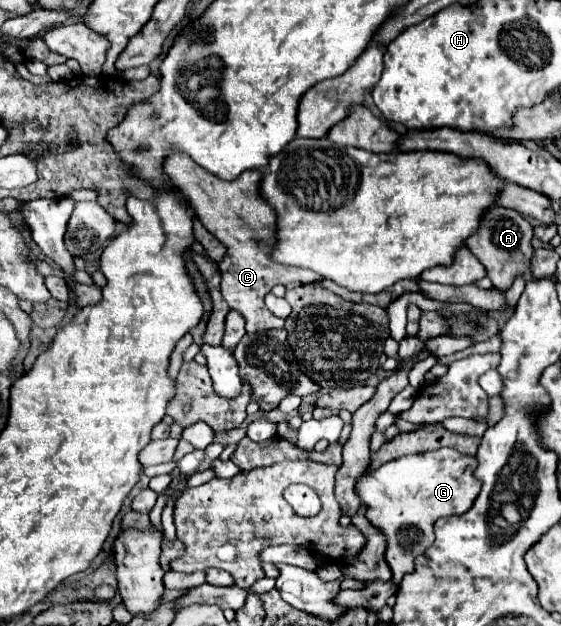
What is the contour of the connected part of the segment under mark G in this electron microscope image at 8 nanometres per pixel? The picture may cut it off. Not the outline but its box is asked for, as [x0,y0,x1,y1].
[358,447,482,583]

